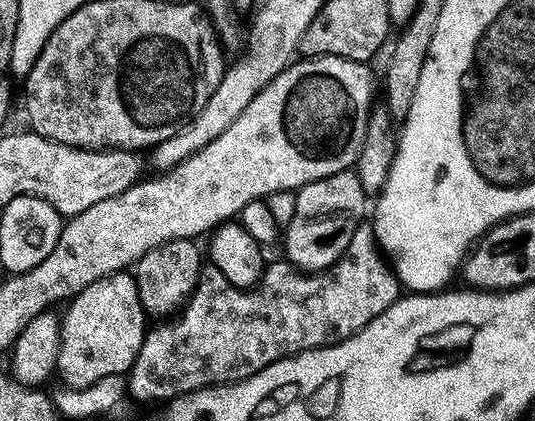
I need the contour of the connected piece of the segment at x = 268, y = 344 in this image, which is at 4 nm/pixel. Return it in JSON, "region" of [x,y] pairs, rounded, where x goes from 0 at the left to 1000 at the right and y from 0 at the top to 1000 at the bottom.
{"region":[[[677,530],[669,537],[656,563],[654,584],[649,587],[645,601],[639,603],[632,620],[613,639],[606,639],[600,646],[544,644],[542,622],[527,615],[527,620],[514,622],[512,629],[508,622],[497,637],[484,675],[471,691],[443,686],[428,670],[424,653],[417,653],[417,644],[409,644],[394,625],[378,627],[368,679],[336,741],[321,760],[308,758],[299,767],[288,770],[293,774],[288,781],[284,774],[273,789],[267,805],[267,824],[260,834],[247,876],[237,888],[239,941],[243,945],[250,943],[256,952],[301,952],[299,957],[314,957],[325,943],[340,943],[346,933],[363,933],[368,924],[387,924],[393,914],[432,914],[439,905],[452,905],[484,881],[492,881],[492,872],[499,872],[510,857],[520,857],[531,848],[548,848],[553,838],[564,838],[570,829],[602,829],[607,819],[630,819],[636,810],[647,810],[656,796],[664,796],[673,781],[686,777],[686,767],[693,767],[693,758],[716,748],[716,739],[723,739],[723,729],[736,724],[742,708],[751,703],[751,696],[753,679],[742,665],[742,653],[735,644],[733,627],[723,618],[721,603],[712,584],[705,580],[705,561],[695,532],[690,530]]]}

